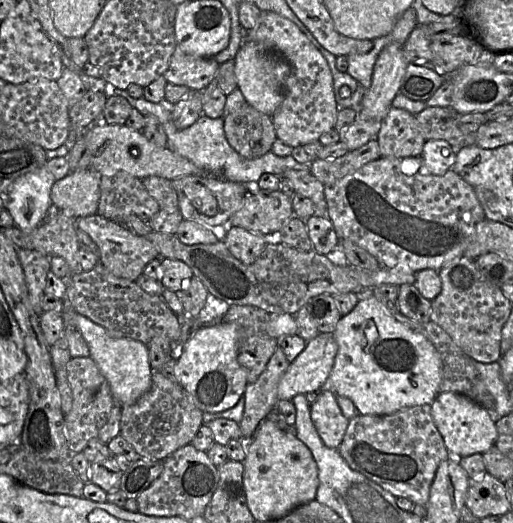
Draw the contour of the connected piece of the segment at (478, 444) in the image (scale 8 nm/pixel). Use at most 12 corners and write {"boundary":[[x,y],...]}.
{"boundary":[[442,392],[433,421],[454,457],[495,445],[491,412],[464,395]]}

